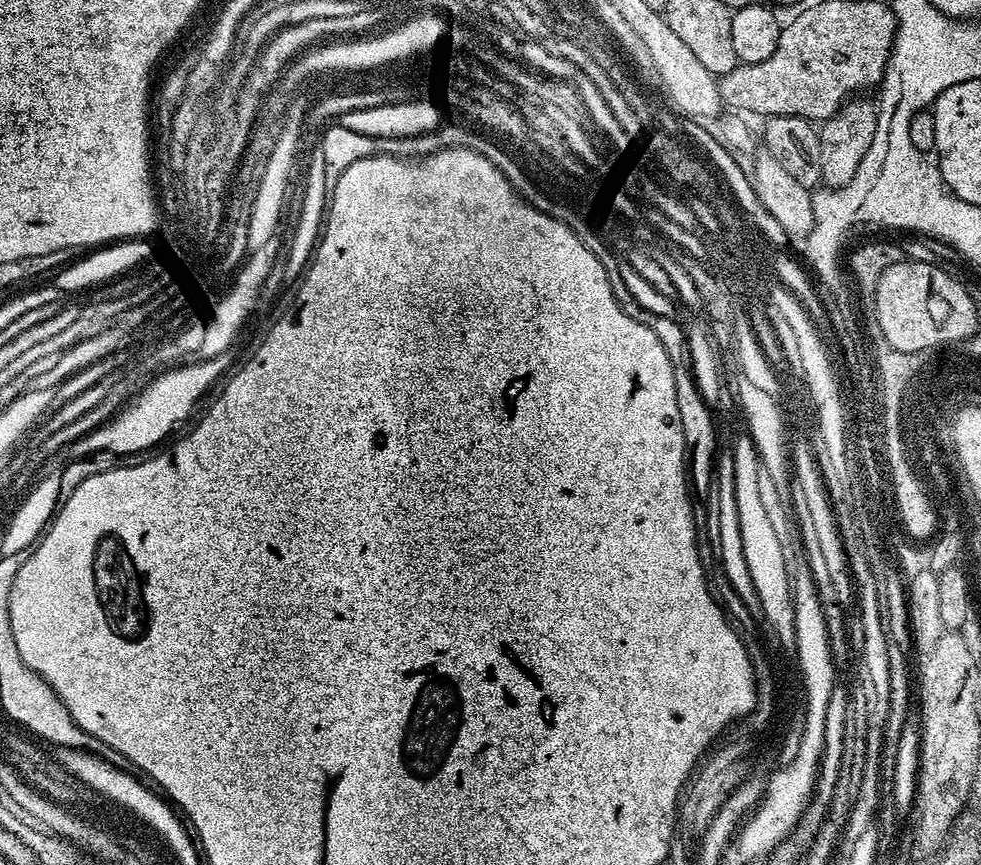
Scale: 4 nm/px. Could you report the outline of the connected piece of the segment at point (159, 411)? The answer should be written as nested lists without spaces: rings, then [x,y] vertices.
[[[227,351],[217,354],[212,359],[198,359],[195,362],[185,363],[183,366],[173,367],[153,376],[148,384],[135,393],[136,401],[119,409],[108,423],[100,425],[90,432],[92,440],[82,437],[84,444],[74,441],[76,448],[72,452],[83,452],[90,457],[88,448],[98,451],[114,451],[120,457],[128,452],[140,452],[147,448],[155,449],[159,440],[164,440],[172,432],[172,427],[179,420],[184,420],[192,412],[192,407],[200,400],[200,395],[219,378],[229,371]]]

